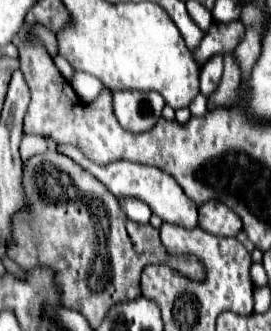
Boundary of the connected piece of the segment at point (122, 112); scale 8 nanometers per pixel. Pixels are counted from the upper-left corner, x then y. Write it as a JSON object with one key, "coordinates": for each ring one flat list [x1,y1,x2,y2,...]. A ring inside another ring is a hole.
{"coordinates":[[114,92,114,116,130,132,150,130,162,108,164,100,158,92]]}

